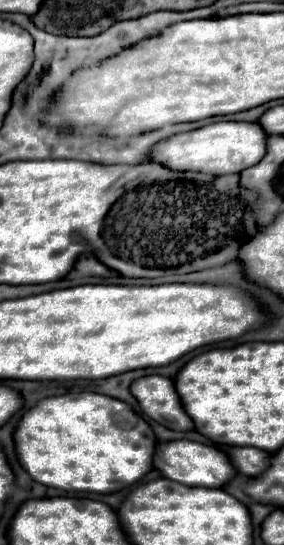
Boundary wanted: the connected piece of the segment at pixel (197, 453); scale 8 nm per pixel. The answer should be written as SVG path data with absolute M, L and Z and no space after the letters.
M170 440L158 442L158 450L154 452L154 468L174 482L186 486L204 486L204 488L222 488L236 472L224 452L214 446L206 446L192 440Z

